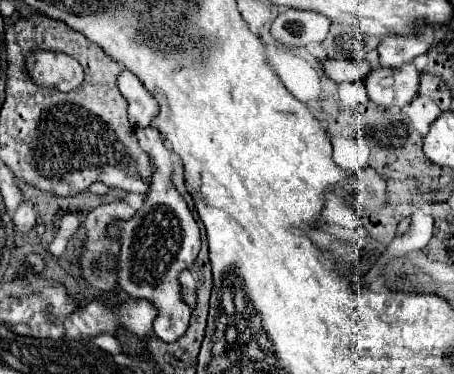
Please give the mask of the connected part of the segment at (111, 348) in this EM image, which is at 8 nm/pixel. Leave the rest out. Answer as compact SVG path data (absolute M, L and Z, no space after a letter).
M99 335L99 337L95 337L93 339L103 351L107 351L107 353L113 353L113 355L117 355L117 353L123 353L123 347L121 347L121 343L113 337L113 335Z

